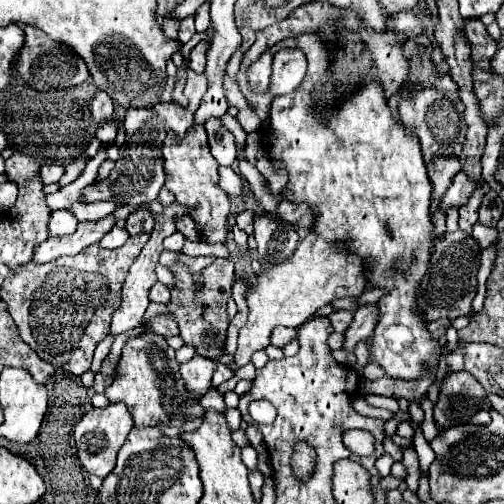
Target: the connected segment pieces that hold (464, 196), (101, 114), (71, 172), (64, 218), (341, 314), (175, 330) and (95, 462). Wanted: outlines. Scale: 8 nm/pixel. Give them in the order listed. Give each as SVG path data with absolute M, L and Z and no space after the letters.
M459 171L455 177L453 177L453 183L451 183L451 187L447 189L447 193L443 195L443 201L441 201L441 211L447 211L449 207L461 207L467 199L469 199L469 195L473 193L473 189L475 189L475 183L471 181L471 179L467 179L469 175L465 173L465 171Z
M97 91L97 95L93 97L93 101L91 101L91 113L93 113L93 119L97 121L97 123L107 123L107 121L111 121L113 119L113 101L111 101L111 97L107 95L107 93L103 93L103 91Z
M81 156L71 163L67 164L65 167L65 172L59 180L58 184L60 186L65 186L75 181L85 169L87 161L87 157Z
M59 209L51 213L49 219L49 237L63 237L63 235L71 235L77 229L77 219L71 211L67 209Z
M335 311L329 315L329 319L331 319L331 325L335 327L337 333L345 333L353 321L353 313L351 311Z
M165 315L155 317L155 319L149 323L149 327L151 327L155 333L163 335L163 337L179 335L179 325L177 325L177 321L173 321L171 317L165 317Z
M115 403L105 409L91 409L89 413L85 413L73 431L73 437L77 443L77 457L83 463L83 467L101 479L107 477L115 467L117 451L121 449L131 429L133 429L133 417L123 403Z

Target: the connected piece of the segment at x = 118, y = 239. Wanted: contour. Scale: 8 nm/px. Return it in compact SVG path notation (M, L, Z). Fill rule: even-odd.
M113 227L101 241L99 241L99 245L103 245L103 247L107 247L107 249L117 249L117 247L121 247L125 241L129 239L129 233L125 231L125 229L119 229L119 227Z

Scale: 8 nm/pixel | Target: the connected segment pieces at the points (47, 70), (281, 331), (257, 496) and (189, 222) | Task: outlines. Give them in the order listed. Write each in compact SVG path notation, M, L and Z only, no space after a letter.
M25 27L25 45L19 53L15 67L17 67L17 73L21 75L21 79L25 79L25 83L37 91L65 89L65 87L79 85L89 79L87 65L69 45L49 39L41 29L35 29L35 27Z
M279 327L279 329L275 329L275 333L271 335L271 345L283 347L283 345L287 345L289 341L293 341L295 337L297 337L297 331L295 331L295 329L291 329L291 327Z
M259 471L251 473L249 475L249 485L251 485L251 491L253 491L253 499L257 503L261 503L261 487L263 487L263 475Z
M181 217L177 229L179 229L189 241L201 241L201 233L199 233L193 217Z

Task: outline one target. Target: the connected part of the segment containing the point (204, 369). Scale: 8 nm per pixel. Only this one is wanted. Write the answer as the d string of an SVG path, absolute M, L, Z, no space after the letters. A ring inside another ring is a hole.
M195 355L191 361L181 365L181 377L195 395L205 395L211 385L211 375L213 375L215 367L217 367L215 361Z

